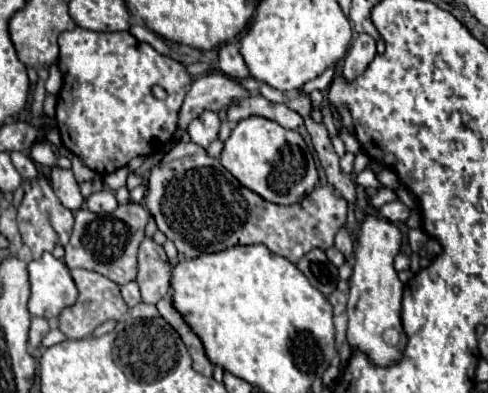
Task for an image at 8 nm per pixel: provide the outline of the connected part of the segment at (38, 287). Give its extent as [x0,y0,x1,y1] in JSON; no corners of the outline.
[28,253,78,319]

